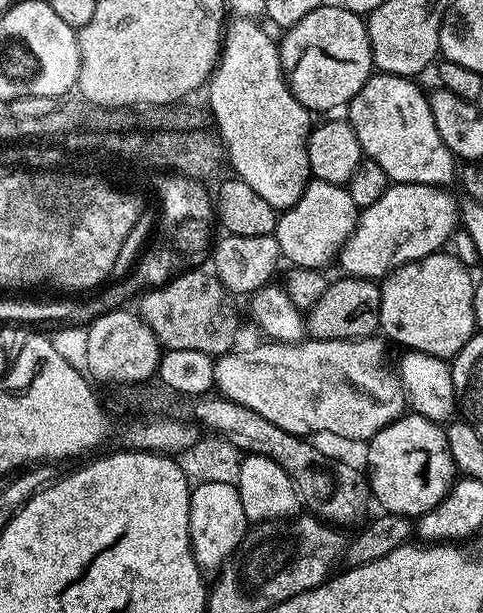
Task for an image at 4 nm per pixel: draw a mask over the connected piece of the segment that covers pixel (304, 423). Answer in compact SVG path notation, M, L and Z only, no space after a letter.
M367 337L364 339L311 339L296 343L279 343L277 341L262 341L259 347L250 347L247 351L235 349L228 355L217 356L214 364L214 382L217 390L225 398L236 401L240 405L244 405L248 409L252 409L256 413L260 413L260 417L264 417L268 421L272 421L272 425L276 425L280 429L284 429L288 433L299 437L310 437L313 431L323 431L326 435L335 435L338 439L362 439L369 441L376 433L380 433L382 427L393 423L407 410L406 391L402 387L402 381L393 370L386 368L386 347L387 344L378 337Z

